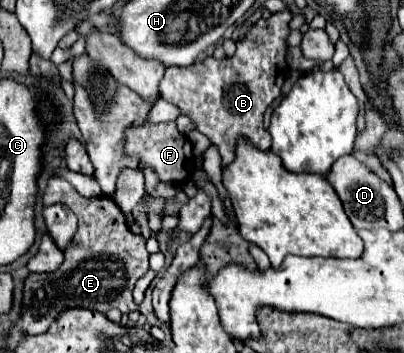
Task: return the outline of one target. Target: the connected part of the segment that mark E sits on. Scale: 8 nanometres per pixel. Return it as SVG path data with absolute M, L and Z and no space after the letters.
M63 182L47 184L43 206L49 206L51 202L67 204L79 218L79 228L69 246L63 250L65 260L55 272L31 272L25 278L23 304L17 326L27 334L43 334L57 320L57 316L69 308L89 308L97 312L119 308L123 314L137 310L131 290L137 278L149 270L145 238L129 230L121 208L109 196L85 198L69 182Z

